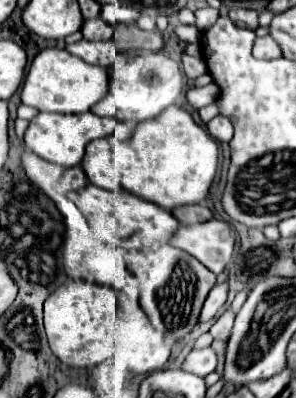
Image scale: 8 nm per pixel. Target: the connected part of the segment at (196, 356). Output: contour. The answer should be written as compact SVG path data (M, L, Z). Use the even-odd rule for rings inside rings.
M204 347L204 349L194 349L186 357L182 369L188 373L194 373L198 377L206 377L208 373L212 373L216 369L216 365L218 365L216 351L212 347Z

